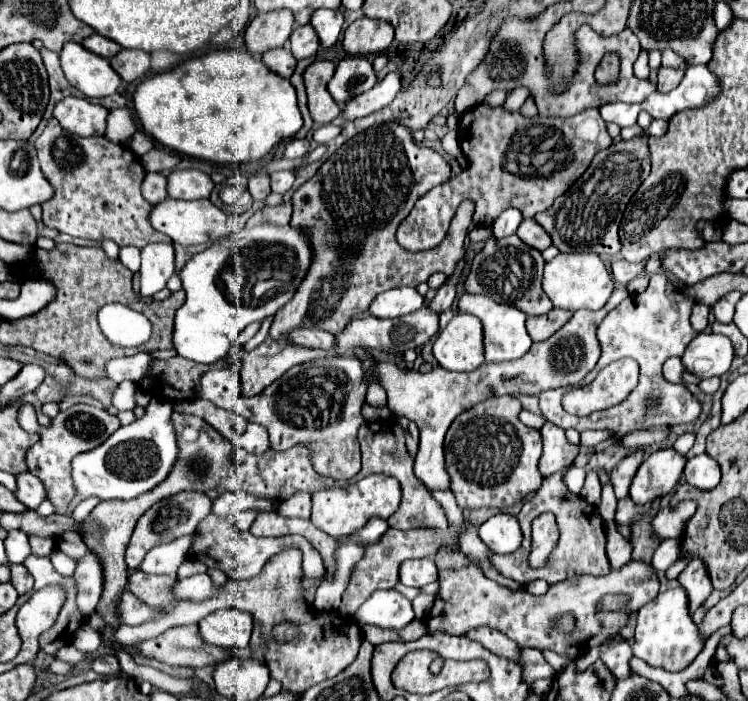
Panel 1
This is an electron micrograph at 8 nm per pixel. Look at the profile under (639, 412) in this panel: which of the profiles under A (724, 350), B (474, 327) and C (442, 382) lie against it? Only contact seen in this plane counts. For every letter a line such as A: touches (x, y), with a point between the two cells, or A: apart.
A: touches (688, 344)
B: apart
C: touches (598, 338)

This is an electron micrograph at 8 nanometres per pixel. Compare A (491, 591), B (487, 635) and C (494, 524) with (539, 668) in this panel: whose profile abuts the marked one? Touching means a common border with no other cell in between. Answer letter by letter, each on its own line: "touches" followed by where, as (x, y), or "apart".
A: touches (533, 648)
B: touches (520, 656)
C: apart

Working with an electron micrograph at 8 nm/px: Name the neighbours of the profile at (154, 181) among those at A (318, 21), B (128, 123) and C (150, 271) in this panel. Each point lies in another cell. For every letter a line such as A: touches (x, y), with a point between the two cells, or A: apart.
A: apart
B: apart
C: apart

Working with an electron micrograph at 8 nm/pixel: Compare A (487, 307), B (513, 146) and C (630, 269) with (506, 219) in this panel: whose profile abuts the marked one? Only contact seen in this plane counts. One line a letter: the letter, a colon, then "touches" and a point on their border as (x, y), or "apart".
A: apart
B: touches (507, 209)
C: apart

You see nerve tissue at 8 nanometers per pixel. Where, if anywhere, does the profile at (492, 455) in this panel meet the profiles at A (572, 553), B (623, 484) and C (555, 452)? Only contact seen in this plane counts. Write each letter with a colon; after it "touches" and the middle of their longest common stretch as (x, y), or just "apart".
A: touches (541, 484)
B: apart
C: touches (542, 453)

